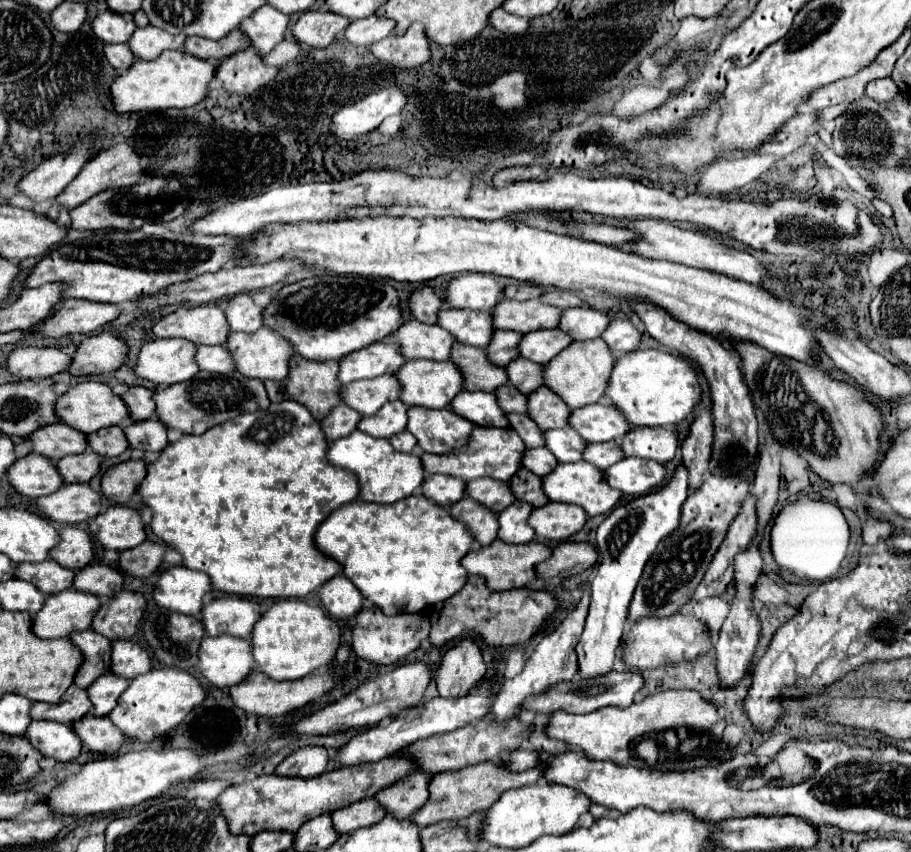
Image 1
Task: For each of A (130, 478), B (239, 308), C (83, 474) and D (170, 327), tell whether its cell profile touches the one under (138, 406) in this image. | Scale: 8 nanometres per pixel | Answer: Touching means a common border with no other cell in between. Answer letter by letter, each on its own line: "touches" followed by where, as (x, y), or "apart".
A: apart
B: apart
C: apart
D: apart

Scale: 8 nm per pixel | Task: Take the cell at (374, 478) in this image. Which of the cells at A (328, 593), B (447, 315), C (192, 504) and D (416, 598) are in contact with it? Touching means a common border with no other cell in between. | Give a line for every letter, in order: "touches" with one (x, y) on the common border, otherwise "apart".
A: apart
B: apart
C: touches (341, 469)
D: touches (388, 503)

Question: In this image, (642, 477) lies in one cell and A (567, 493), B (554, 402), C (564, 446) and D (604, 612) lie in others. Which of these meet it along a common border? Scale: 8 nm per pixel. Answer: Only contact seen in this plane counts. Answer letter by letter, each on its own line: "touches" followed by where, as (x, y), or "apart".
A: touches (609, 486)
B: apart
C: apart
D: touches (650, 491)

